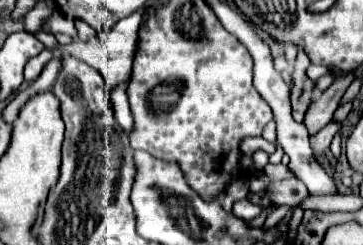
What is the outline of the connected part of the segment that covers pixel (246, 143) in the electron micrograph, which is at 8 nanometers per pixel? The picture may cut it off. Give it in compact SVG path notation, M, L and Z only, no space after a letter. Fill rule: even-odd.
M262 136L260 137L246 137L240 143L241 151L245 155L252 156L253 153L258 150L262 149L263 151L269 151L269 153L273 153L277 147L275 147L275 143L269 143L269 141L263 139Z

